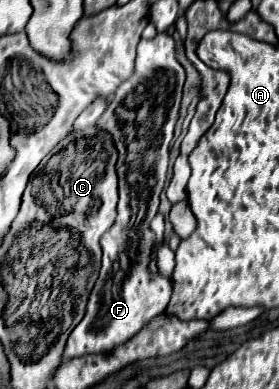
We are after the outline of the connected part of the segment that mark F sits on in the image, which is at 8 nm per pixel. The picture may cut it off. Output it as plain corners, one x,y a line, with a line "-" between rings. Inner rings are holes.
161,32
153,40
141,40
137,46
133,76
117,88
107,110
97,120
97,126
113,136
119,152
117,220
101,238
101,272
89,294
87,314
67,338
63,352
65,358
109,352
117,344
123,344
135,336
153,316
167,308
171,282
161,274
151,276
147,272
153,248
153,232
149,222
157,214
159,194
167,176
167,152
175,122
179,118
183,82
185,70
175,58
173,38

